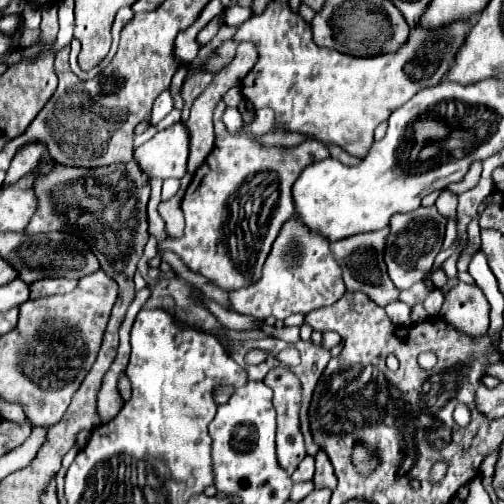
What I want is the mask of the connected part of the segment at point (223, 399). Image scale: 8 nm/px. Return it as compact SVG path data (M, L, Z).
M219 385L219 387L215 387L215 391L213 391L213 401L217 403L217 405L223 405L223 403L227 403L229 401L229 397L235 393L235 387L231 387L231 385Z

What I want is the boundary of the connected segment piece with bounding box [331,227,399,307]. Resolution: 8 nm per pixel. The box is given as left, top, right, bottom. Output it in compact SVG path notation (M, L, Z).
M389 227L385 231L375 231L373 235L353 235L353 239L341 239L341 243L331 243L331 251L343 269L343 281L347 291L361 291L369 295L373 303L379 307L385 307L391 301L397 301L399 289L393 285L385 271L385 261L383 261L383 247L385 247L385 235L389 233Z

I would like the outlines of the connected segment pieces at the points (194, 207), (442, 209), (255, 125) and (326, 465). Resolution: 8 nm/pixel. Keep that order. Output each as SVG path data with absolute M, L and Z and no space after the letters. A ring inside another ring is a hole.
M223 121L215 123L215 147L205 163L195 171L185 197L183 237L165 237L157 251L175 251L185 265L209 277L225 291L247 287L261 277L261 267L281 225L295 215L291 187L299 173L325 157L327 147L321 141L305 141L299 147L263 147L247 137L227 133Z
M443 191L435 205L439 207L439 213L441 213L441 215L451 217L451 219L455 219L456 221L458 220L457 195L453 195L453 193L449 193L449 191Z
M263 107L263 109L259 109L259 111L255 113L255 119L253 119L253 123L247 127L247 131L255 133L255 135L263 135L263 133L267 133L267 131L271 129L273 121L275 121L275 113L273 113L269 107Z
M319 451L315 455L315 477L313 477L313 483L315 483L315 489L327 487L331 491L337 485L337 477L333 473L333 465L329 463L329 457L323 451Z

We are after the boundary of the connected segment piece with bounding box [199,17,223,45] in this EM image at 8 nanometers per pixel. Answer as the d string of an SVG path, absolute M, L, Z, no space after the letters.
M217 17L217 19L213 19L201 33L199 33L199 43L201 45L205 45L205 43L209 43L215 35L217 35L217 31L219 31L219 27L221 27L221 23L223 23L223 17Z

